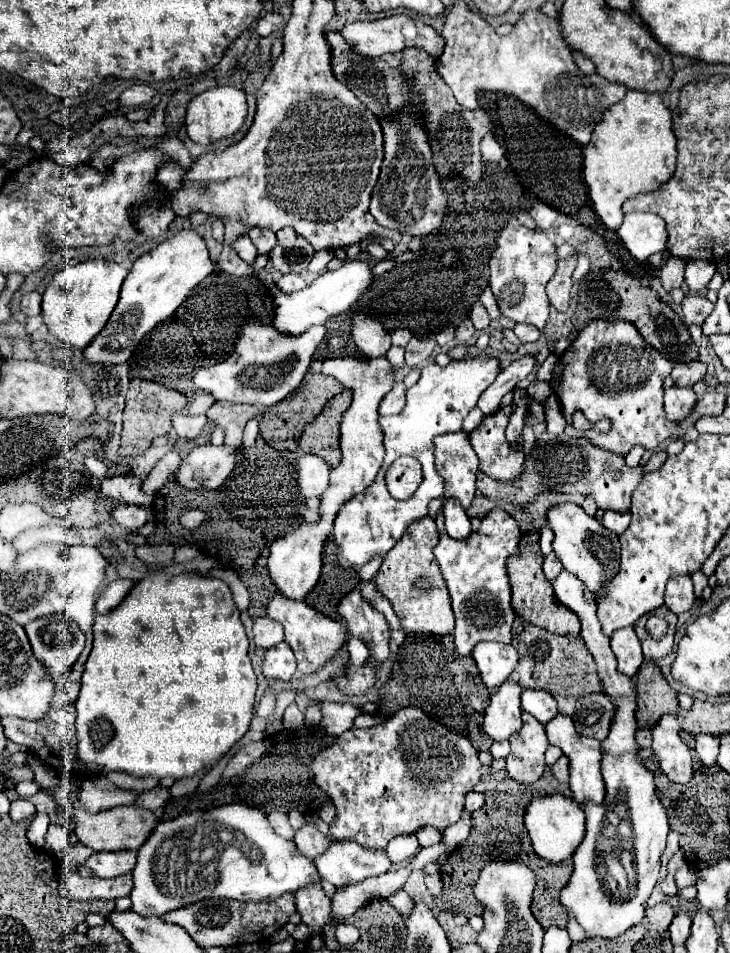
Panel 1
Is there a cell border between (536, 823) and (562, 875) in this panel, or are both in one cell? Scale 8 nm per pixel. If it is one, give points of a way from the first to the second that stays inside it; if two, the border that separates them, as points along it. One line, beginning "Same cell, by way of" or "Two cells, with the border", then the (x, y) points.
Two cells, with the border (528, 834), (534, 852), (544, 862), (547, 862), (548, 864), (559, 864), (560, 862), (565, 862), (566, 860), (572, 859)

